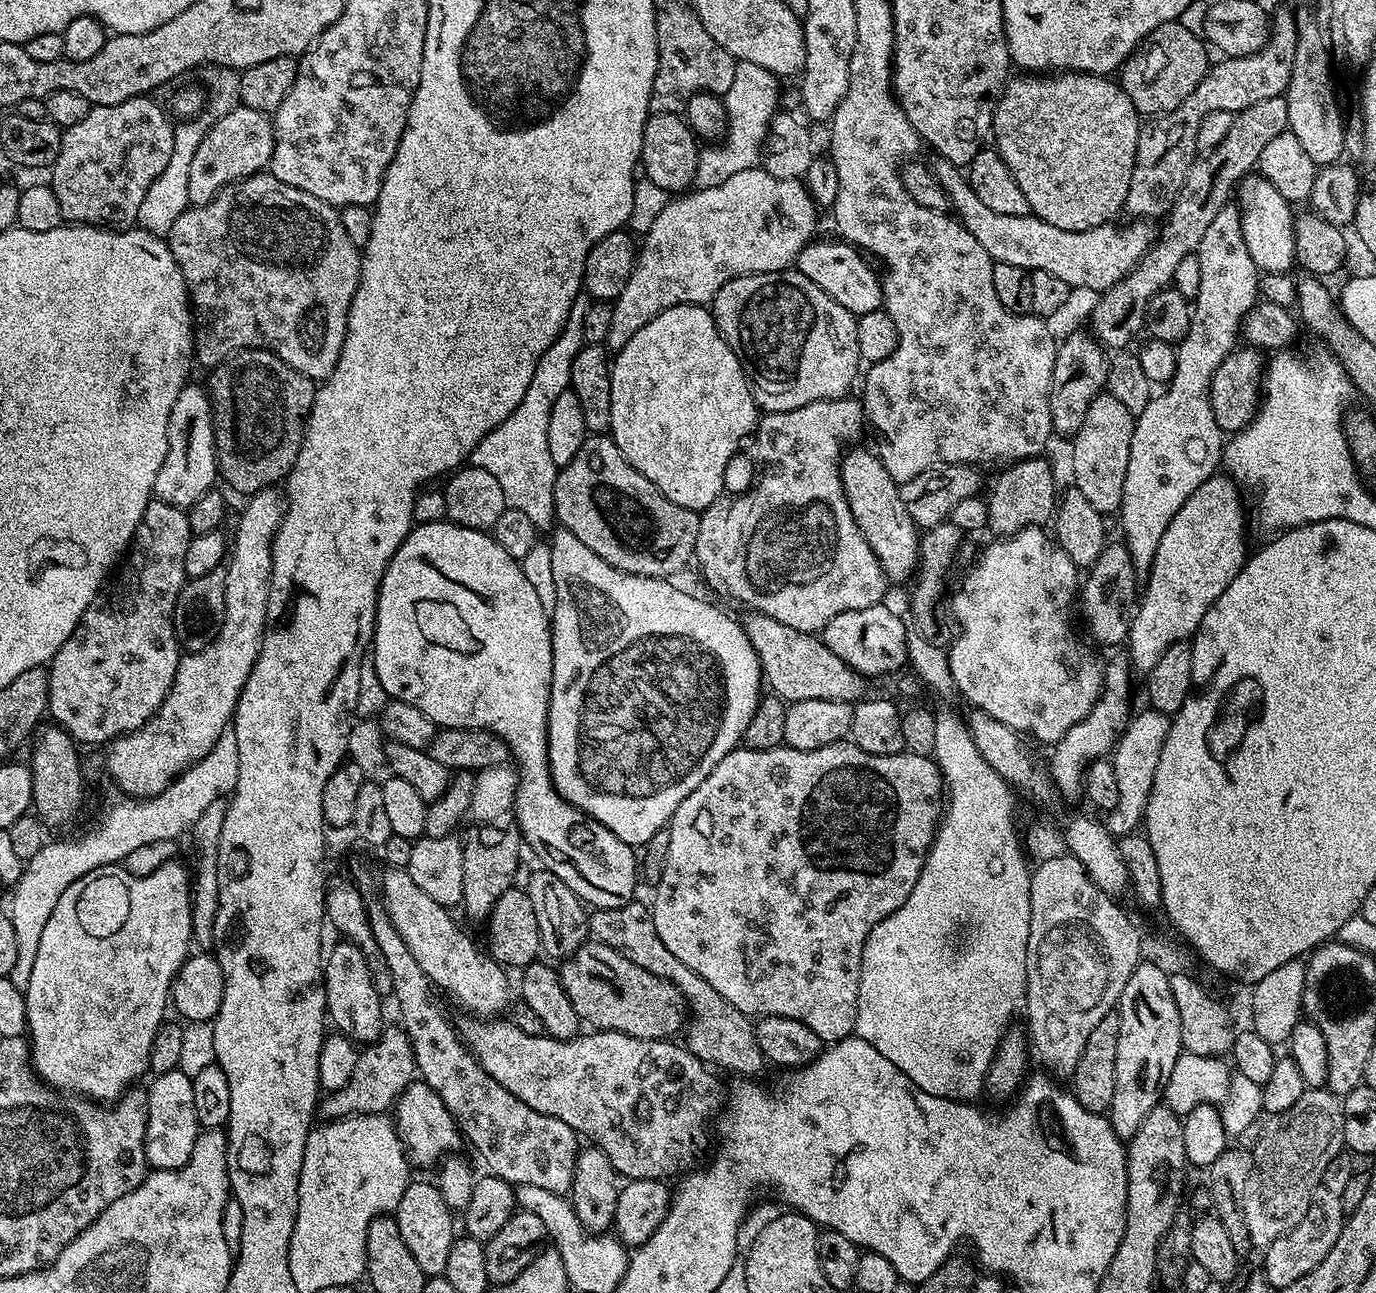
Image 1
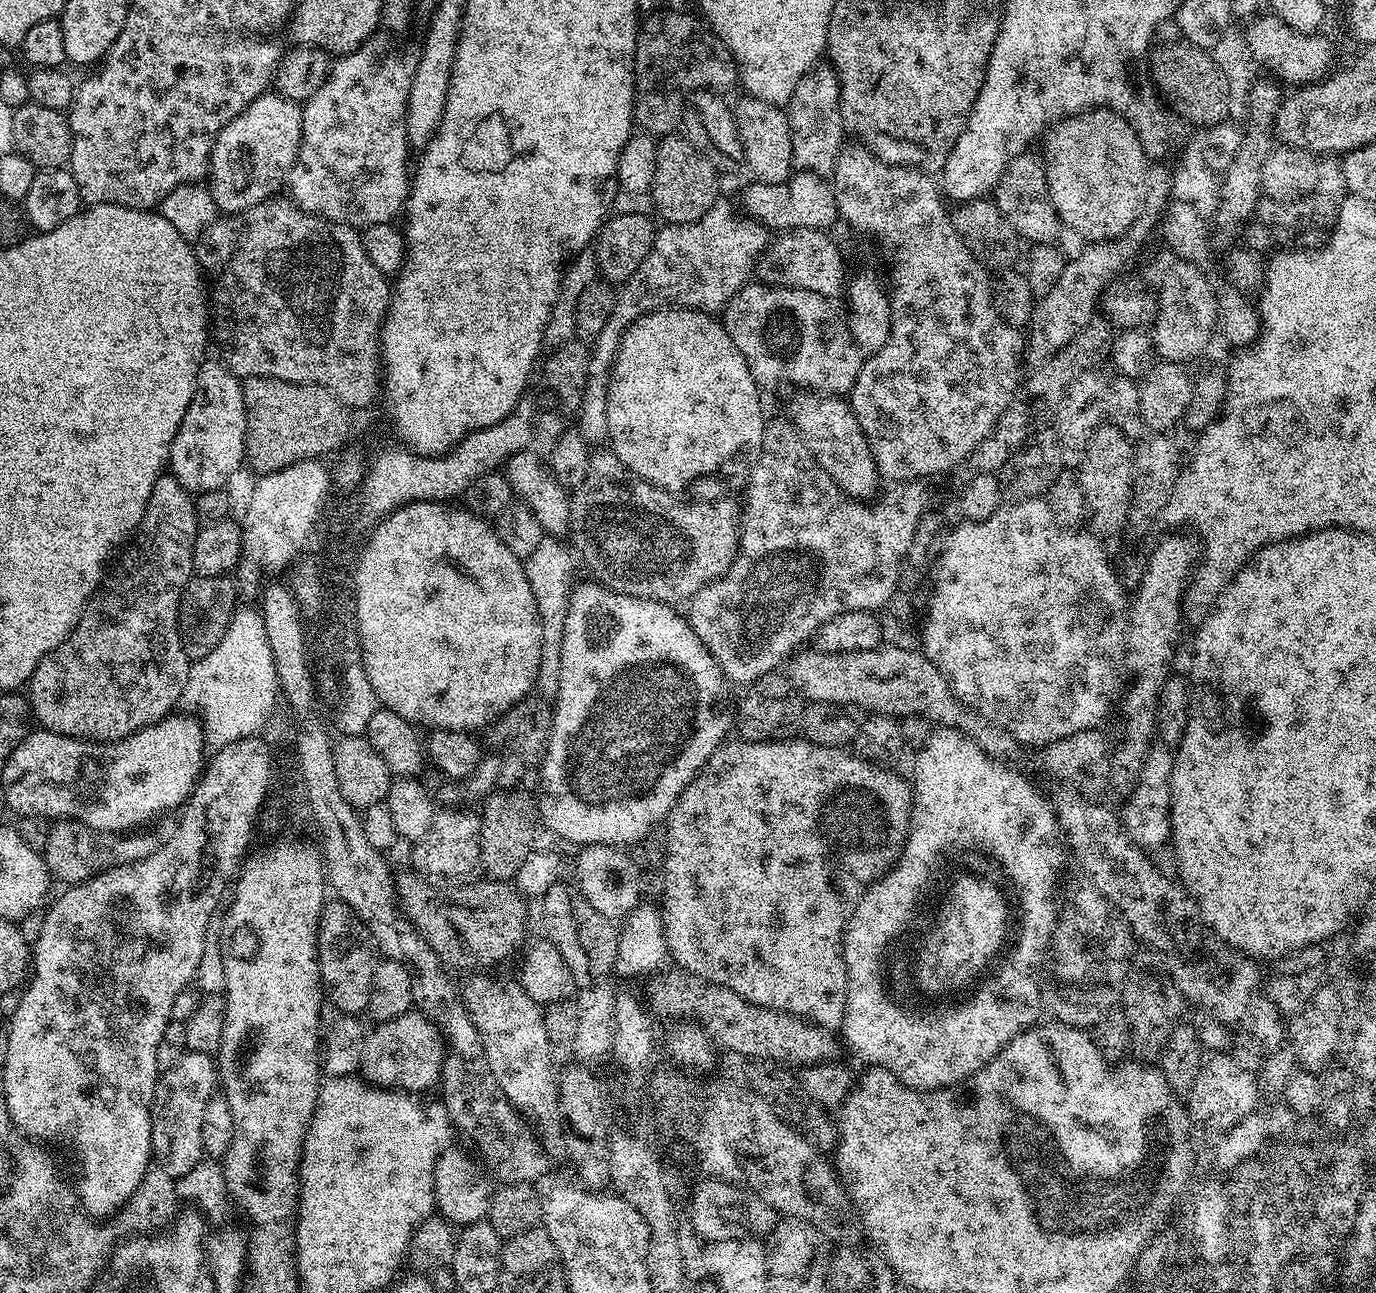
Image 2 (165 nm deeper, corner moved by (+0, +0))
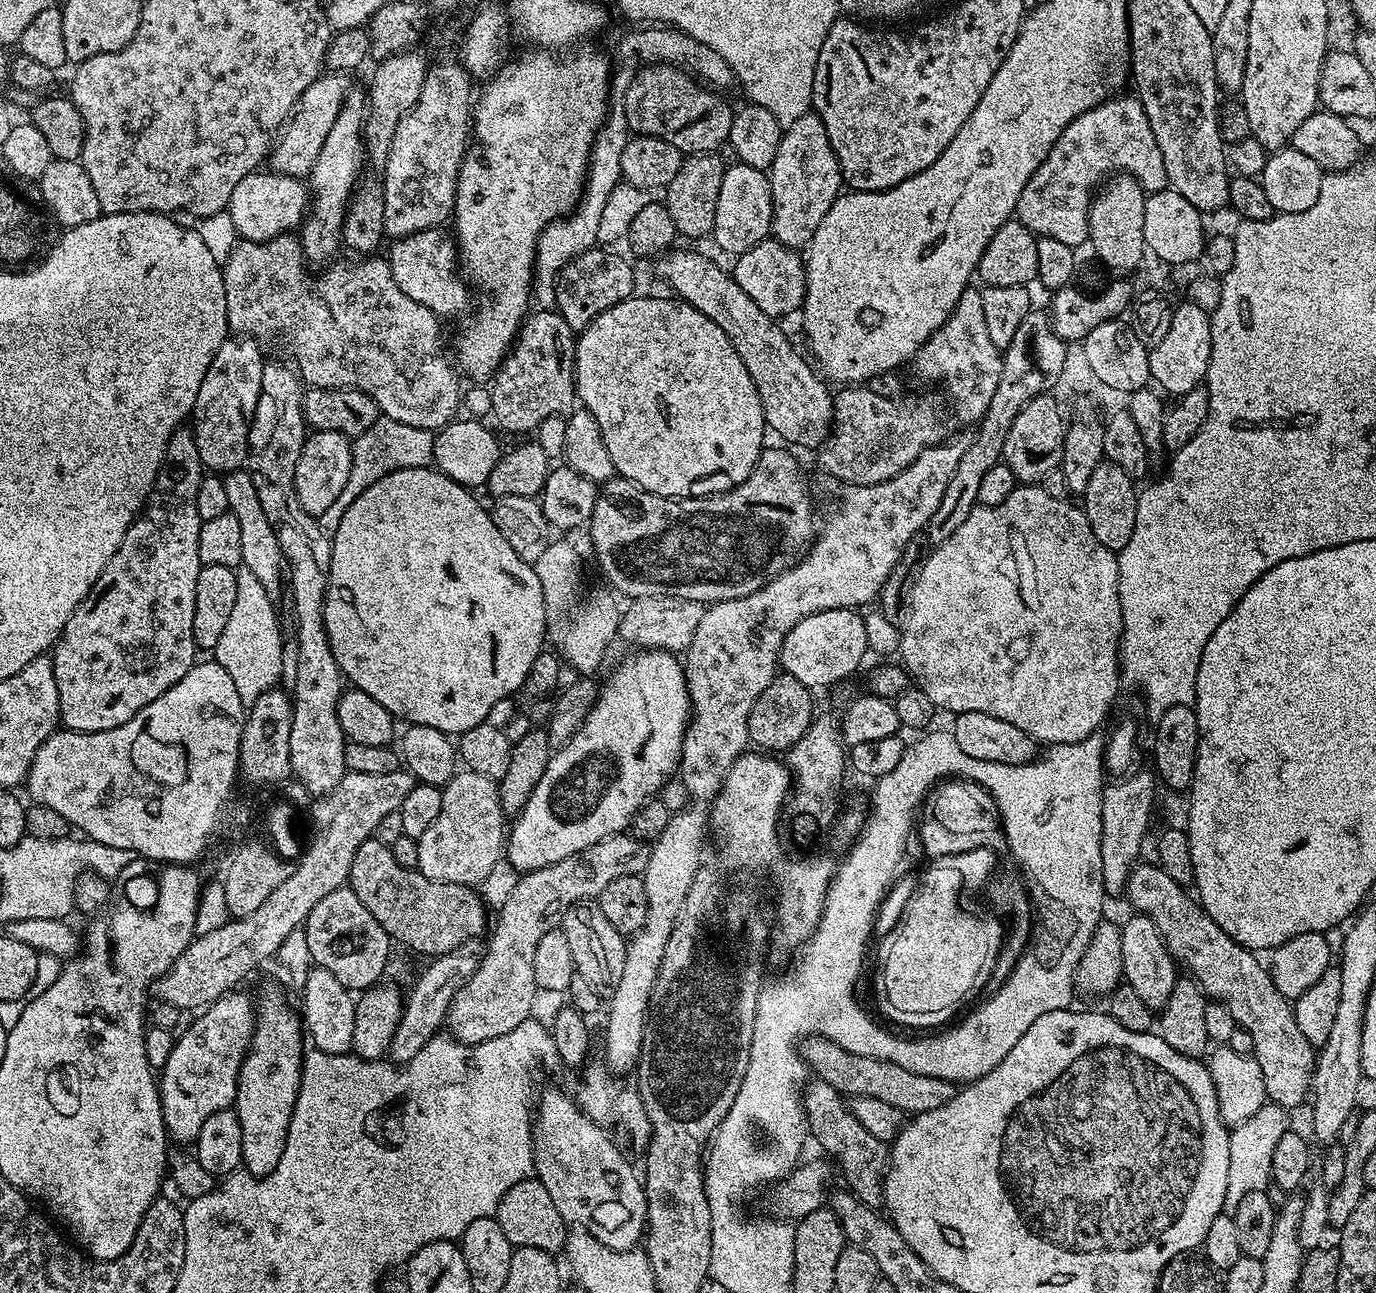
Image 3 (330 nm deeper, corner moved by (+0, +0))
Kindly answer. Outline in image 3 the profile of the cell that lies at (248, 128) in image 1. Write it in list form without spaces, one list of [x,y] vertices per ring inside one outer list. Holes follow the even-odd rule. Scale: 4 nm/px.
[[[324,74],[320,79],[306,86],[302,98],[296,104],[292,119],[285,123],[277,135],[270,153],[270,168],[281,176],[308,178],[312,175],[314,162],[330,134],[334,121],[338,119],[338,110],[342,110],[344,100],[350,91],[349,77],[344,74]]]

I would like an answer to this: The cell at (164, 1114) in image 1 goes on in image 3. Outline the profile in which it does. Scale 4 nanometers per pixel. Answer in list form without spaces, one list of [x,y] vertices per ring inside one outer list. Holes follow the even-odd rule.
[[[233,990],[218,998],[199,1013],[200,1016],[184,1033],[175,1037],[170,1058],[158,1076],[160,1089],[160,1105],[164,1115],[164,1129],[168,1132],[169,1141],[191,1145],[202,1130],[202,1122],[210,1118],[210,1114],[218,1114],[218,1110],[232,1108],[236,1102],[238,1090],[238,1074],[244,1061],[244,1055],[252,1041],[256,1029],[258,1008],[244,990]]]

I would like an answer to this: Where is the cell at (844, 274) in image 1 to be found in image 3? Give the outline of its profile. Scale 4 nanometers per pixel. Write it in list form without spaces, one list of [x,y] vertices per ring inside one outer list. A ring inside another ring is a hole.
[[[769,238],[758,242],[750,250],[746,250],[740,256],[735,257],[734,266],[731,265],[732,277],[754,298],[755,304],[766,314],[773,318],[788,316],[791,312],[799,313],[804,307],[804,295],[808,289],[808,274],[806,260],[795,248],[787,248],[775,238]]]

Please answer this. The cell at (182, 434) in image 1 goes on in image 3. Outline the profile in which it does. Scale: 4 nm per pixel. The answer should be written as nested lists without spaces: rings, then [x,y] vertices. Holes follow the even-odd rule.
[[[229,338],[214,354],[198,398],[192,408],[190,427],[198,442],[198,454],[205,469],[212,474],[227,474],[245,467],[248,459],[248,433],[250,417],[258,406],[262,390],[262,370],[266,356],[260,353],[261,345],[251,338]]]

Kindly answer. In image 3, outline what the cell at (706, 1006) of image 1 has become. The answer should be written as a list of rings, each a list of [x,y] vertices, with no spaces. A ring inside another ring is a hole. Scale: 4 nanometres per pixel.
[[[813,1079],[803,1089],[804,1113],[808,1116],[808,1131],[820,1143],[820,1148],[838,1165],[838,1172],[844,1175],[847,1191],[860,1203],[879,1209],[884,1202],[884,1178],[890,1163],[890,1148],[874,1134],[869,1134],[866,1126],[854,1118],[845,1097],[840,1095],[830,1082]]]

